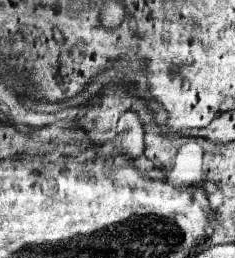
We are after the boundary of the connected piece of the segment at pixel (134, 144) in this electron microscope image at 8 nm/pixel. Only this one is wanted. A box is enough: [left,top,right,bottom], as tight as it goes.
[117,112,143,160]

